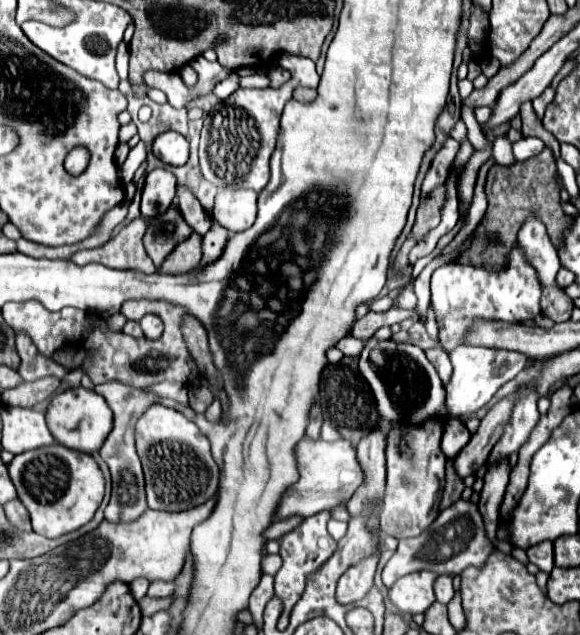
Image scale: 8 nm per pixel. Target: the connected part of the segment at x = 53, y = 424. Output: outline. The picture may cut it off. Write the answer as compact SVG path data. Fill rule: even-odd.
M75 387L53 397L47 409L47 425L57 443L81 453L95 453L101 449L113 429L113 415L99 393L85 387Z

